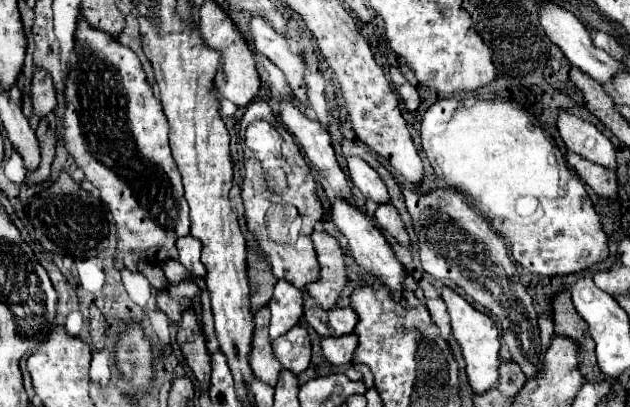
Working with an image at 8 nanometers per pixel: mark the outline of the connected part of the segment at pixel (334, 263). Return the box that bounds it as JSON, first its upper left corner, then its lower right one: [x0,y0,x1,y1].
[307,230,347,310]

